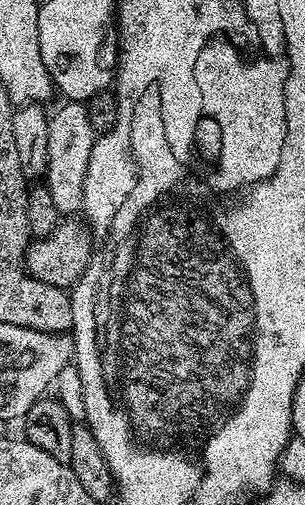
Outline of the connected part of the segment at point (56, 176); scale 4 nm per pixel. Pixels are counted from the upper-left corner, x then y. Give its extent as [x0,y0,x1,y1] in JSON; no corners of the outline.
[44,101,97,216]

